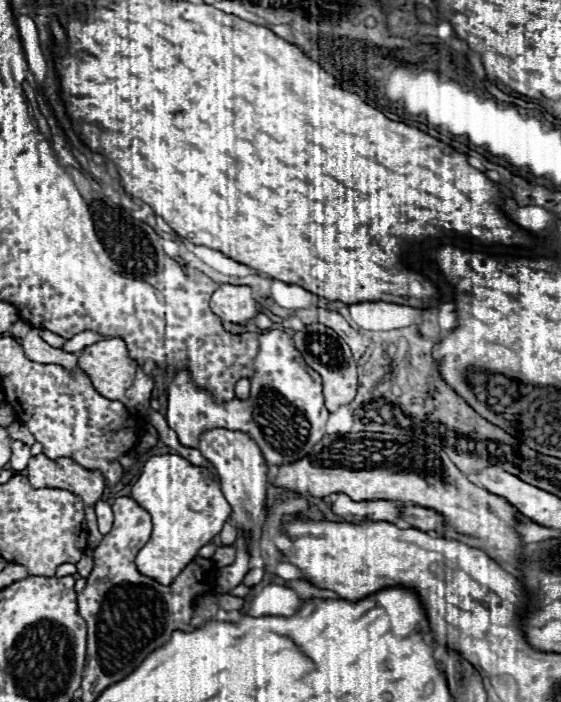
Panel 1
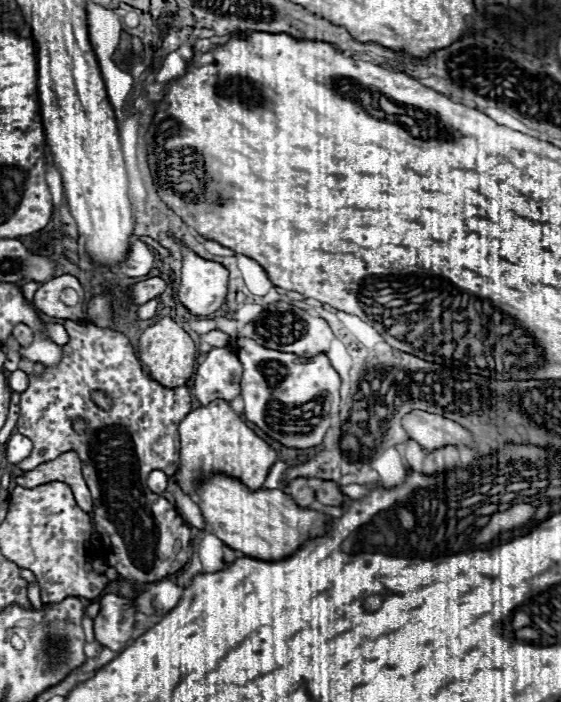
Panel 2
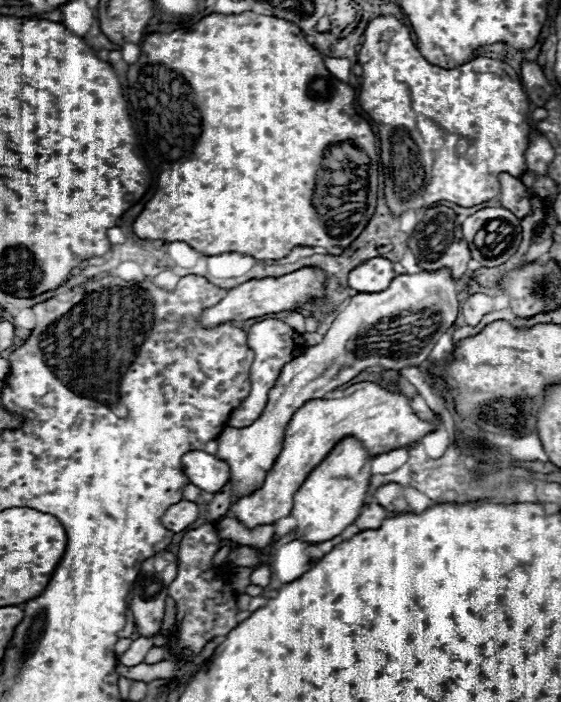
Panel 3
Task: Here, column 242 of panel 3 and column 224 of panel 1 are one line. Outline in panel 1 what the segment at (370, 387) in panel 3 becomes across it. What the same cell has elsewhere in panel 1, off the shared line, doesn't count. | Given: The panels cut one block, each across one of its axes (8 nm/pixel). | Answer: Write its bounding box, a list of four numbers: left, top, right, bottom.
[132,454,232,584]

